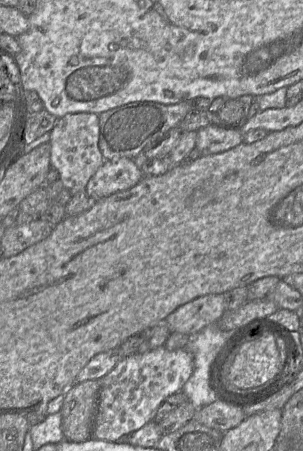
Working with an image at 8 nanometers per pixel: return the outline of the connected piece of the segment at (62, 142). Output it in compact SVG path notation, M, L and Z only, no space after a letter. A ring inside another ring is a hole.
M87 112L70 113L57 118L50 132L51 167L58 171L64 188L71 193L84 191L89 180L106 161L99 148L99 134L99 115Z

